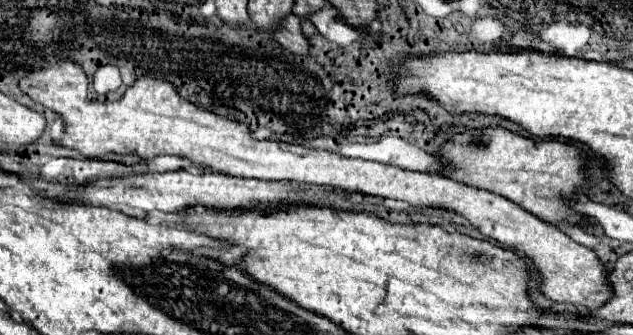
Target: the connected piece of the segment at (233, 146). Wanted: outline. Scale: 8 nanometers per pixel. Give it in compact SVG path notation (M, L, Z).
M72 61L54 63L32 71L18 81L18 87L36 103L62 117L64 137L54 143L66 149L76 149L86 159L100 159L104 153L138 157L178 155L196 165L212 167L234 177L272 181L288 179L344 191L358 191L382 199L398 199L410 203L412 207L446 209L462 215L482 235L502 243L512 251L522 251L536 265L540 275L540 293L544 293L548 299L570 303L578 309L598 309L612 295L612 287L606 283L606 275L602 273L602 263L592 249L576 243L554 225L538 219L514 201L496 193L476 189L448 177L394 169L390 165L350 159L330 151L314 151L282 141L256 141L250 137L248 125L192 105L178 95L174 85L152 77L136 79L136 83L113 103L88 99L88 77L82 67Z

